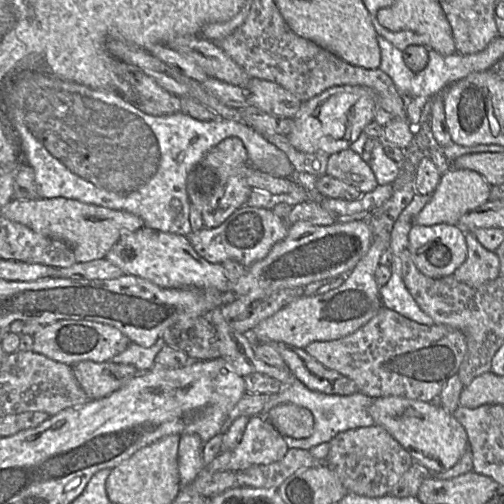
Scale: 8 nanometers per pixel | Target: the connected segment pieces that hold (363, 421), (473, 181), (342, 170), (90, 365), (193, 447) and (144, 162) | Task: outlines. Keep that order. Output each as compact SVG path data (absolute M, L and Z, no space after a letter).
M293 378L287 384L284 384L282 390L271 394L264 405L263 412L260 414L267 417L268 412L276 405L282 403L293 403L298 406L309 409L314 417L313 433L302 439L296 439L290 436L283 436L289 448L312 449L314 446L324 442L330 442L338 433L360 427L373 425L375 422L368 413L368 408L373 402L373 398L360 392L351 395L325 394L319 391L311 390L300 380Z
M450 168L442 174L430 200L414 219L415 224L432 226L440 223L458 224L461 216L482 206L490 199L491 185L477 172L469 169Z
M350 148L329 155L326 174L354 186L362 194L378 186L372 169Z
M80 361L71 366L75 378L90 400L113 393L139 374L133 365L111 361Z
M197 434L181 435L178 449L178 465L182 487L190 484L204 469L203 445L204 442Z
M22 72L7 79L3 86L1 100L3 111L18 136L22 154L24 155L24 161L34 169L39 198L64 197L75 199L86 204L94 204L109 209L127 211L139 216L143 220L144 227L158 231L184 236L190 235L192 232L189 221L191 204L186 189L188 174L213 147L227 137L237 137L243 142L248 154L249 163L255 168L275 177L294 178L296 174L293 165L283 151L270 143L262 134L243 122L227 119L217 119L205 122L194 119L183 112L163 116L152 116L144 113L134 102L126 99L115 91L92 89L42 72Z

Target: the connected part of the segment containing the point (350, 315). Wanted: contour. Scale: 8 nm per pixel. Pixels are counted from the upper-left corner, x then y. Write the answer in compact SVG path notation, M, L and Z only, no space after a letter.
M390 233L374 236L372 244L338 287L322 294L301 295L272 316L262 320L250 332L256 342L279 341L305 348L313 341L335 340L347 336L371 320L382 308L380 286L375 272L382 253L389 248Z

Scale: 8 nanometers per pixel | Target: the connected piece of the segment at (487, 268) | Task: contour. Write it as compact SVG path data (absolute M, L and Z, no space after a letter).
M470 230L465 232L466 260L452 274L454 278L471 287L478 287L500 275L499 258L494 251L483 247Z

